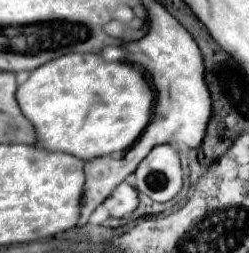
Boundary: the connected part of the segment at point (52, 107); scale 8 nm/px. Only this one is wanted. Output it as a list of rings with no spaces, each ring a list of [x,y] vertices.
[[[67,54],[59,56],[37,70],[31,72],[27,82],[17,88],[17,102],[21,112],[31,120],[37,130],[39,144],[45,150],[59,150],[81,160],[91,160],[97,156],[107,156],[123,152],[133,146],[133,142],[143,134],[151,120],[155,94],[145,78],[145,74],[129,62],[107,62],[99,54]]]

